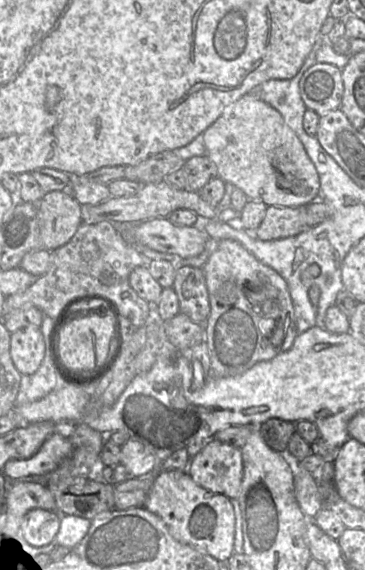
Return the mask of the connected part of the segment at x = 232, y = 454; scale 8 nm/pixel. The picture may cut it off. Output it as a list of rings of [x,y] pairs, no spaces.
[[[212,438],[200,453],[191,458],[188,473],[201,487],[223,494],[230,500],[238,499],[244,475],[242,450]]]

